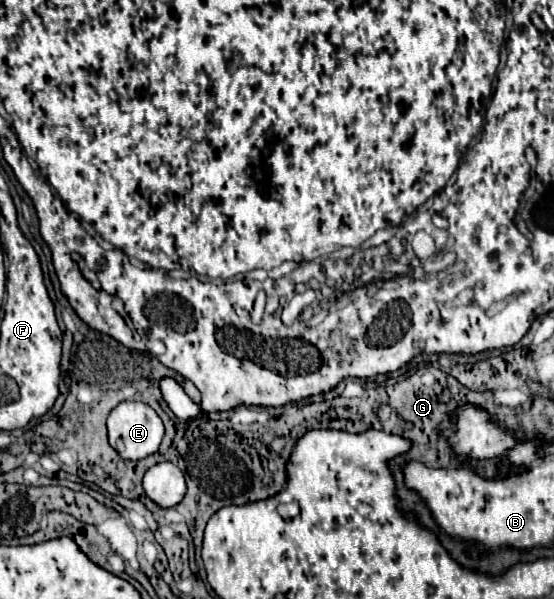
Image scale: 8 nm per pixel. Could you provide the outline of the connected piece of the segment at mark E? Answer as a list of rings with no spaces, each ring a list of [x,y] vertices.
[[[121,402],[117,408],[111,410],[107,418],[107,430],[109,430],[109,444],[119,452],[125,460],[141,460],[159,450],[159,444],[165,434],[165,426],[157,412],[145,404],[145,402]]]

